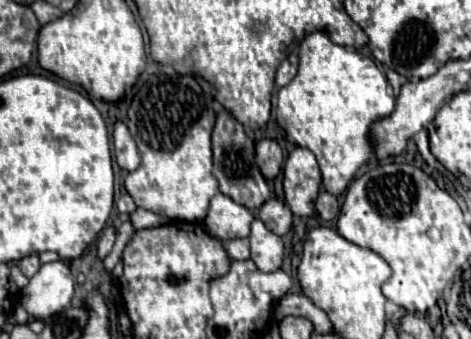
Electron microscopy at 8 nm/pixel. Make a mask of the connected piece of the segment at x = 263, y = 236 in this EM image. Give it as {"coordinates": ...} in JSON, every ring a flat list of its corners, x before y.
{"coordinates":[[262,220,252,222,252,234,250,234,250,250,252,250,252,262,262,272,274,272,282,266,284,256,284,244,280,236,270,232]]}

